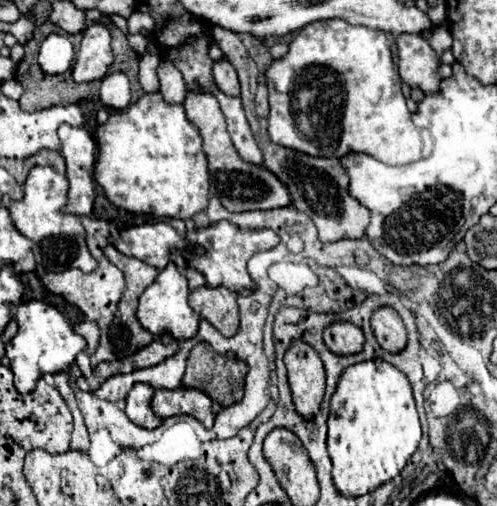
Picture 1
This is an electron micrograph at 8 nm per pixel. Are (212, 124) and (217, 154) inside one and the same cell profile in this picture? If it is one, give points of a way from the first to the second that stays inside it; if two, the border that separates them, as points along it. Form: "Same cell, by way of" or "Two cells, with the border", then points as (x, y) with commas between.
Same cell, by way of (208, 141)

